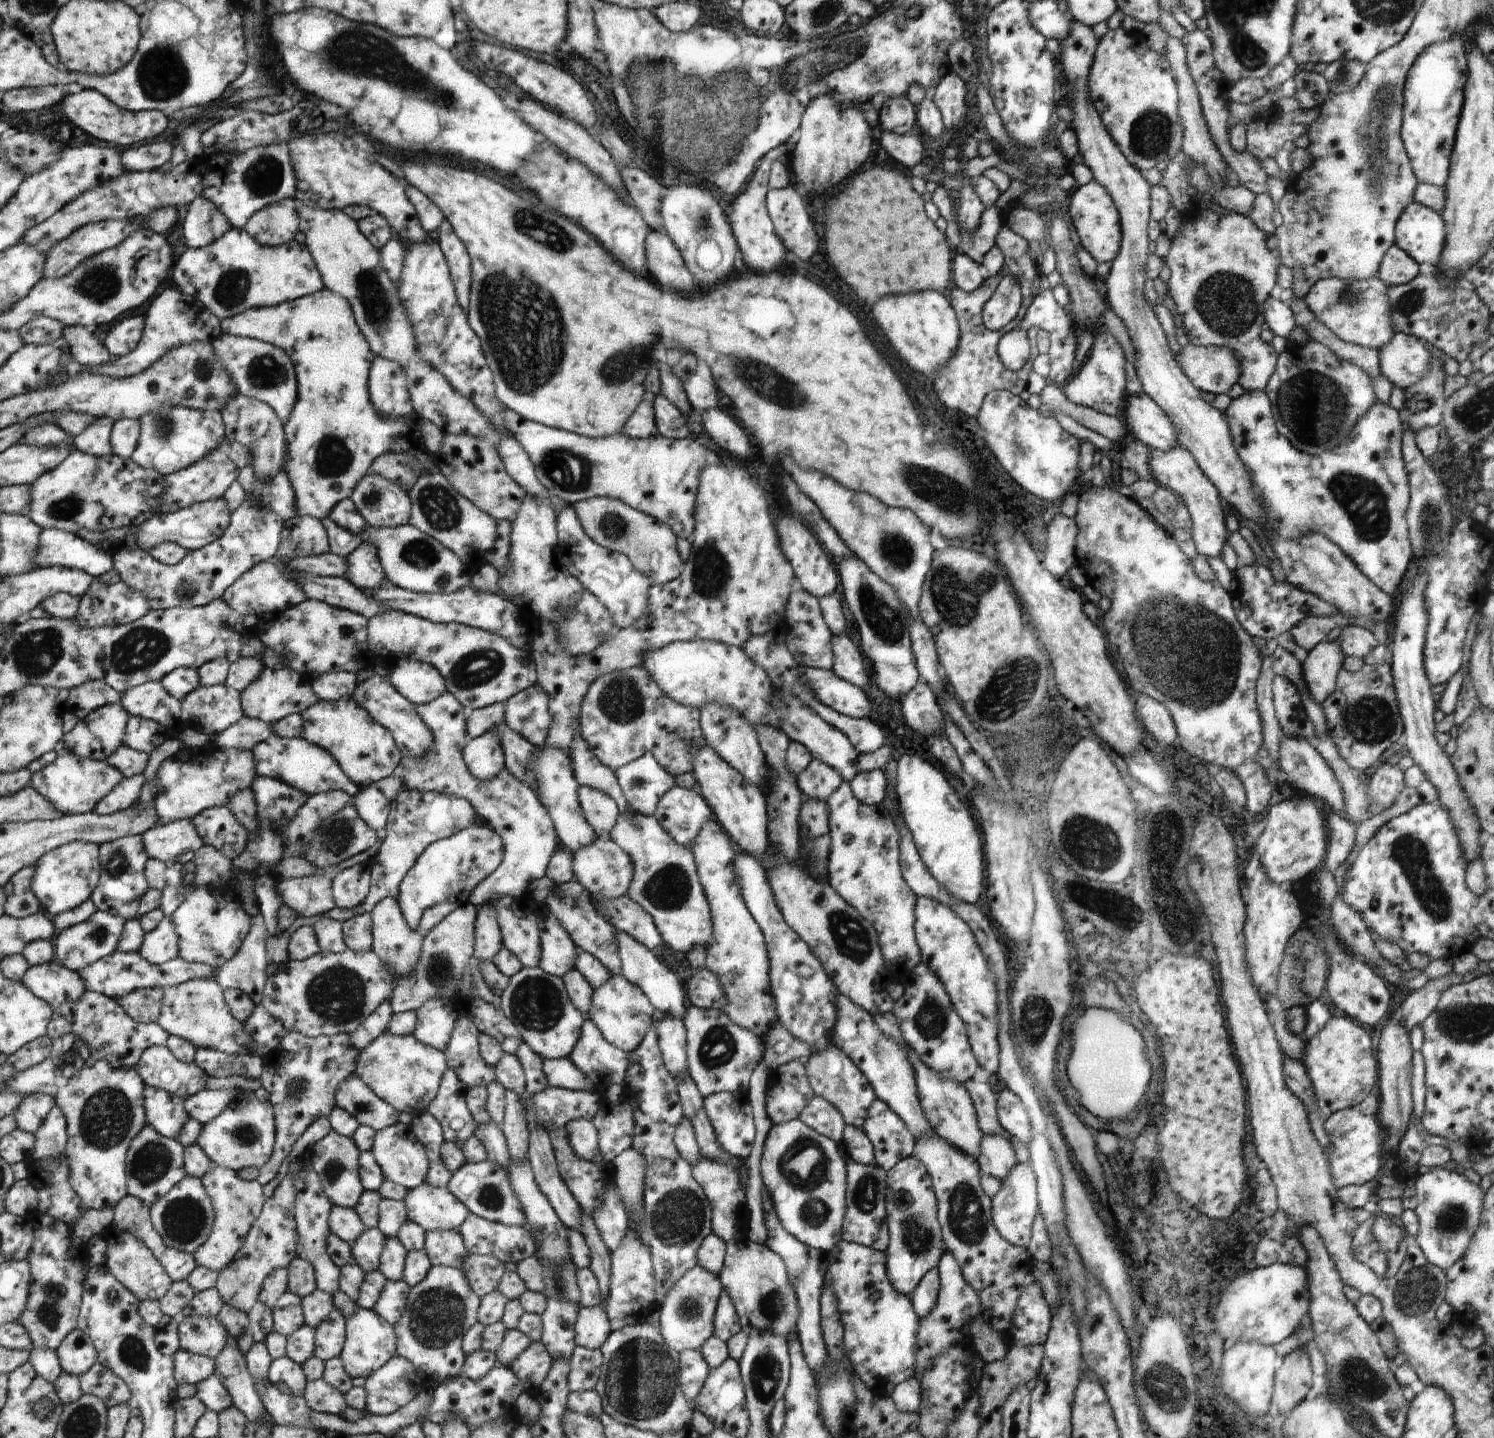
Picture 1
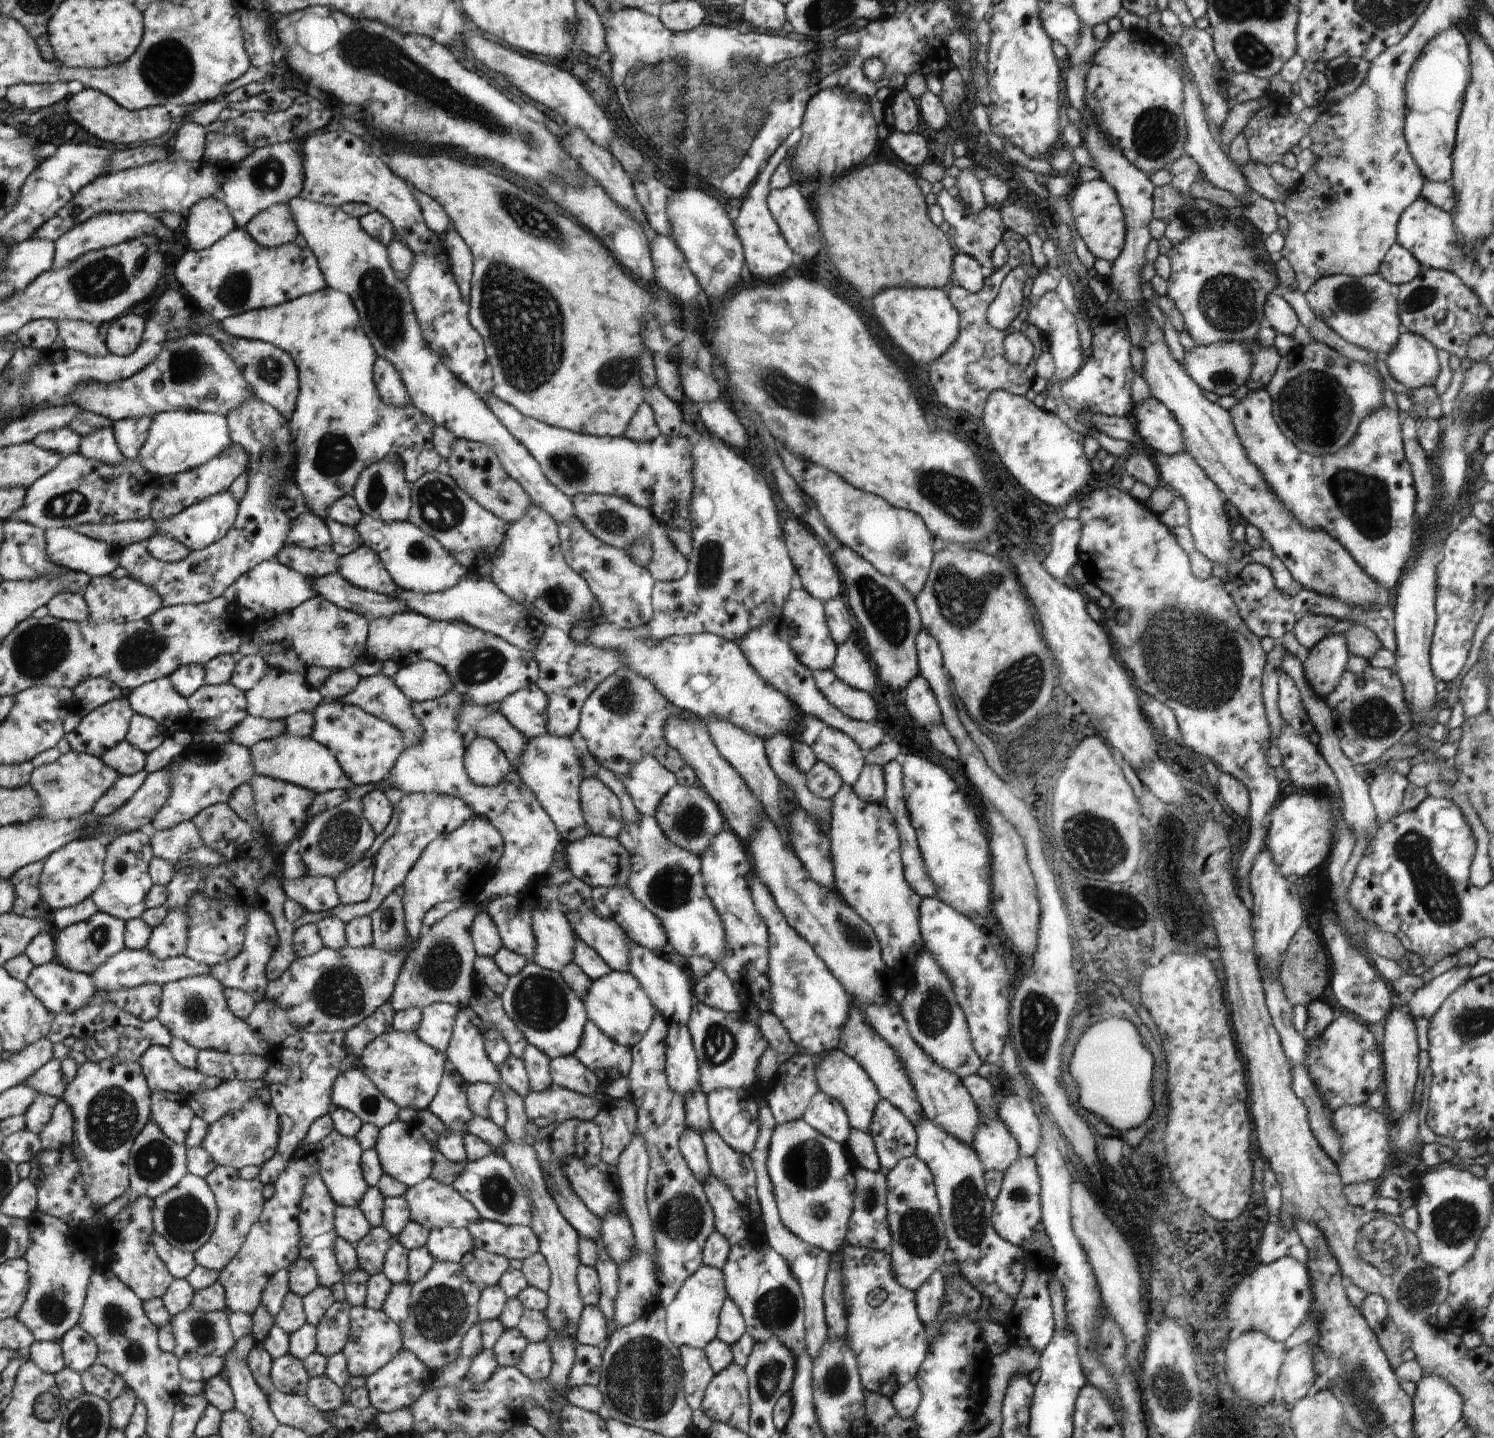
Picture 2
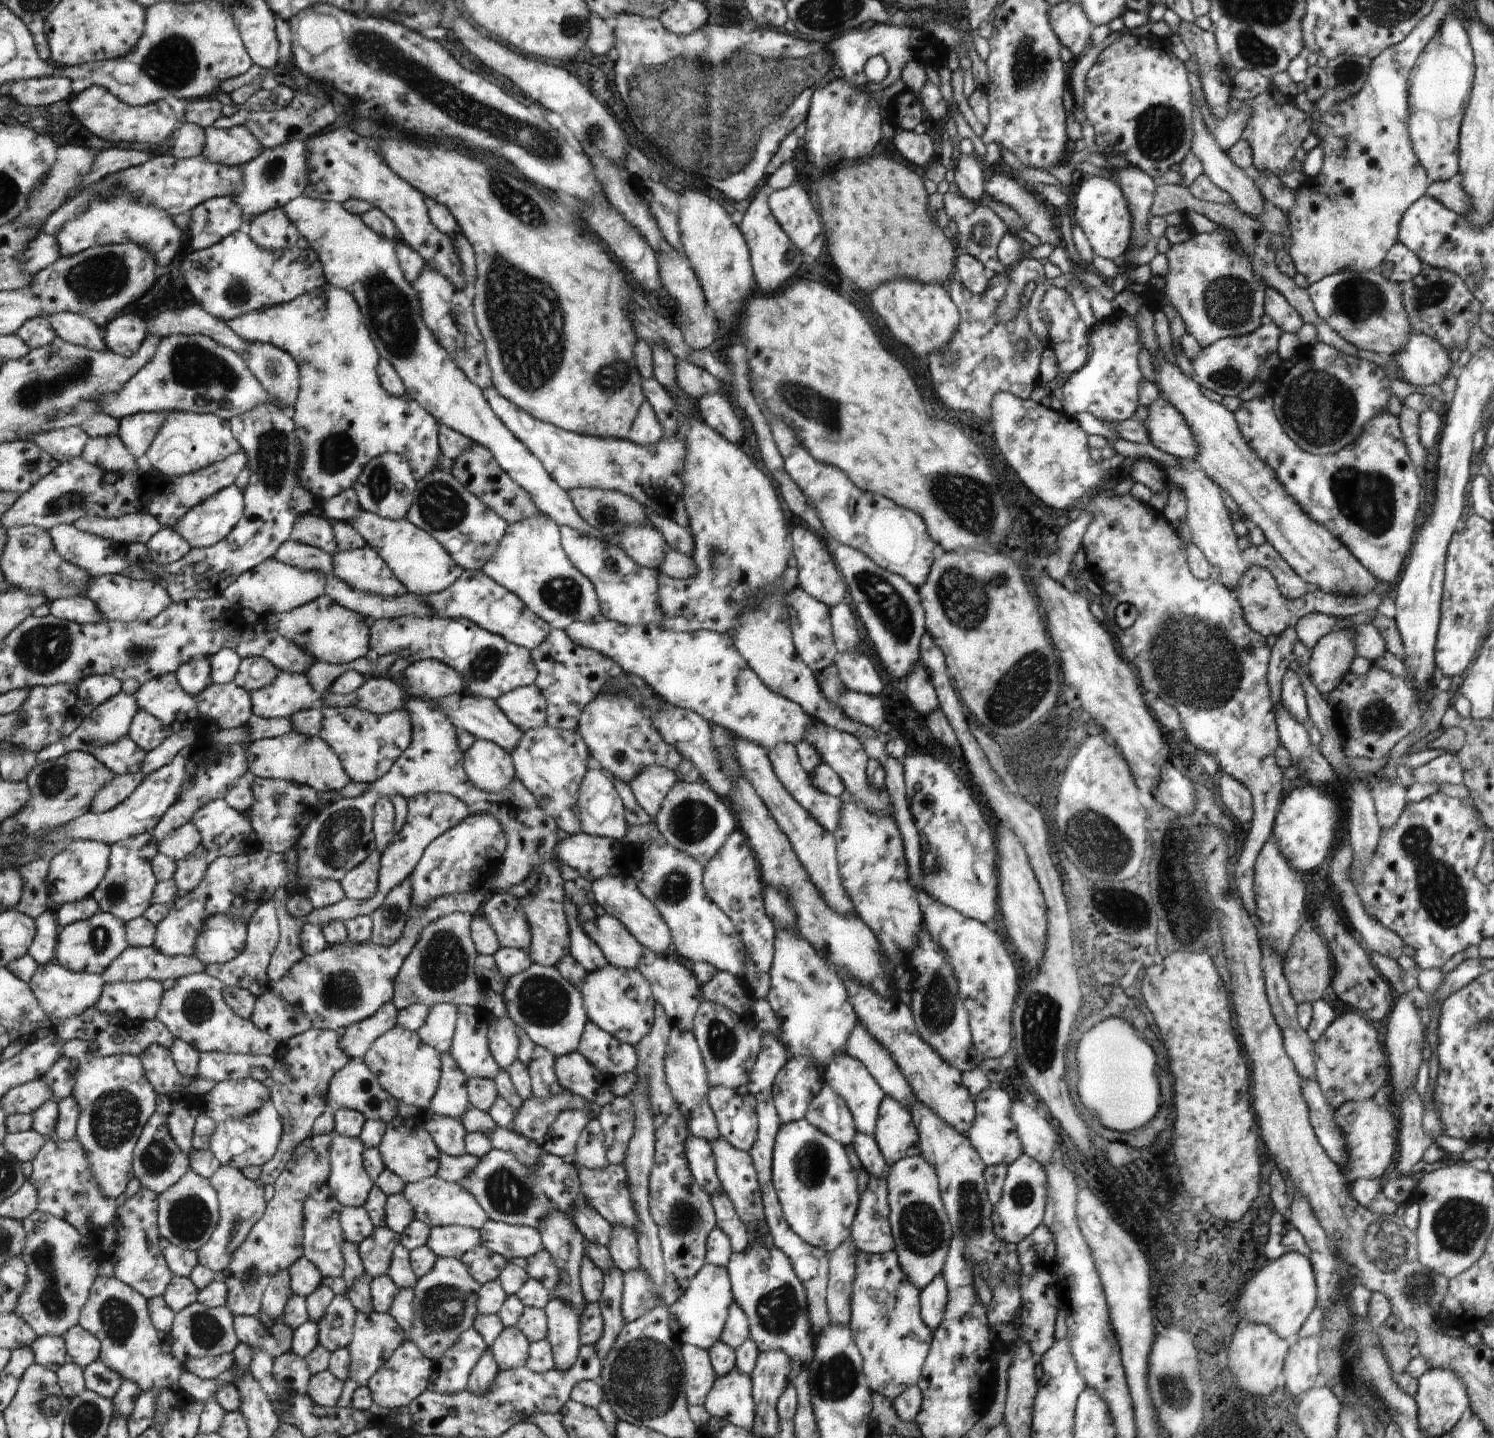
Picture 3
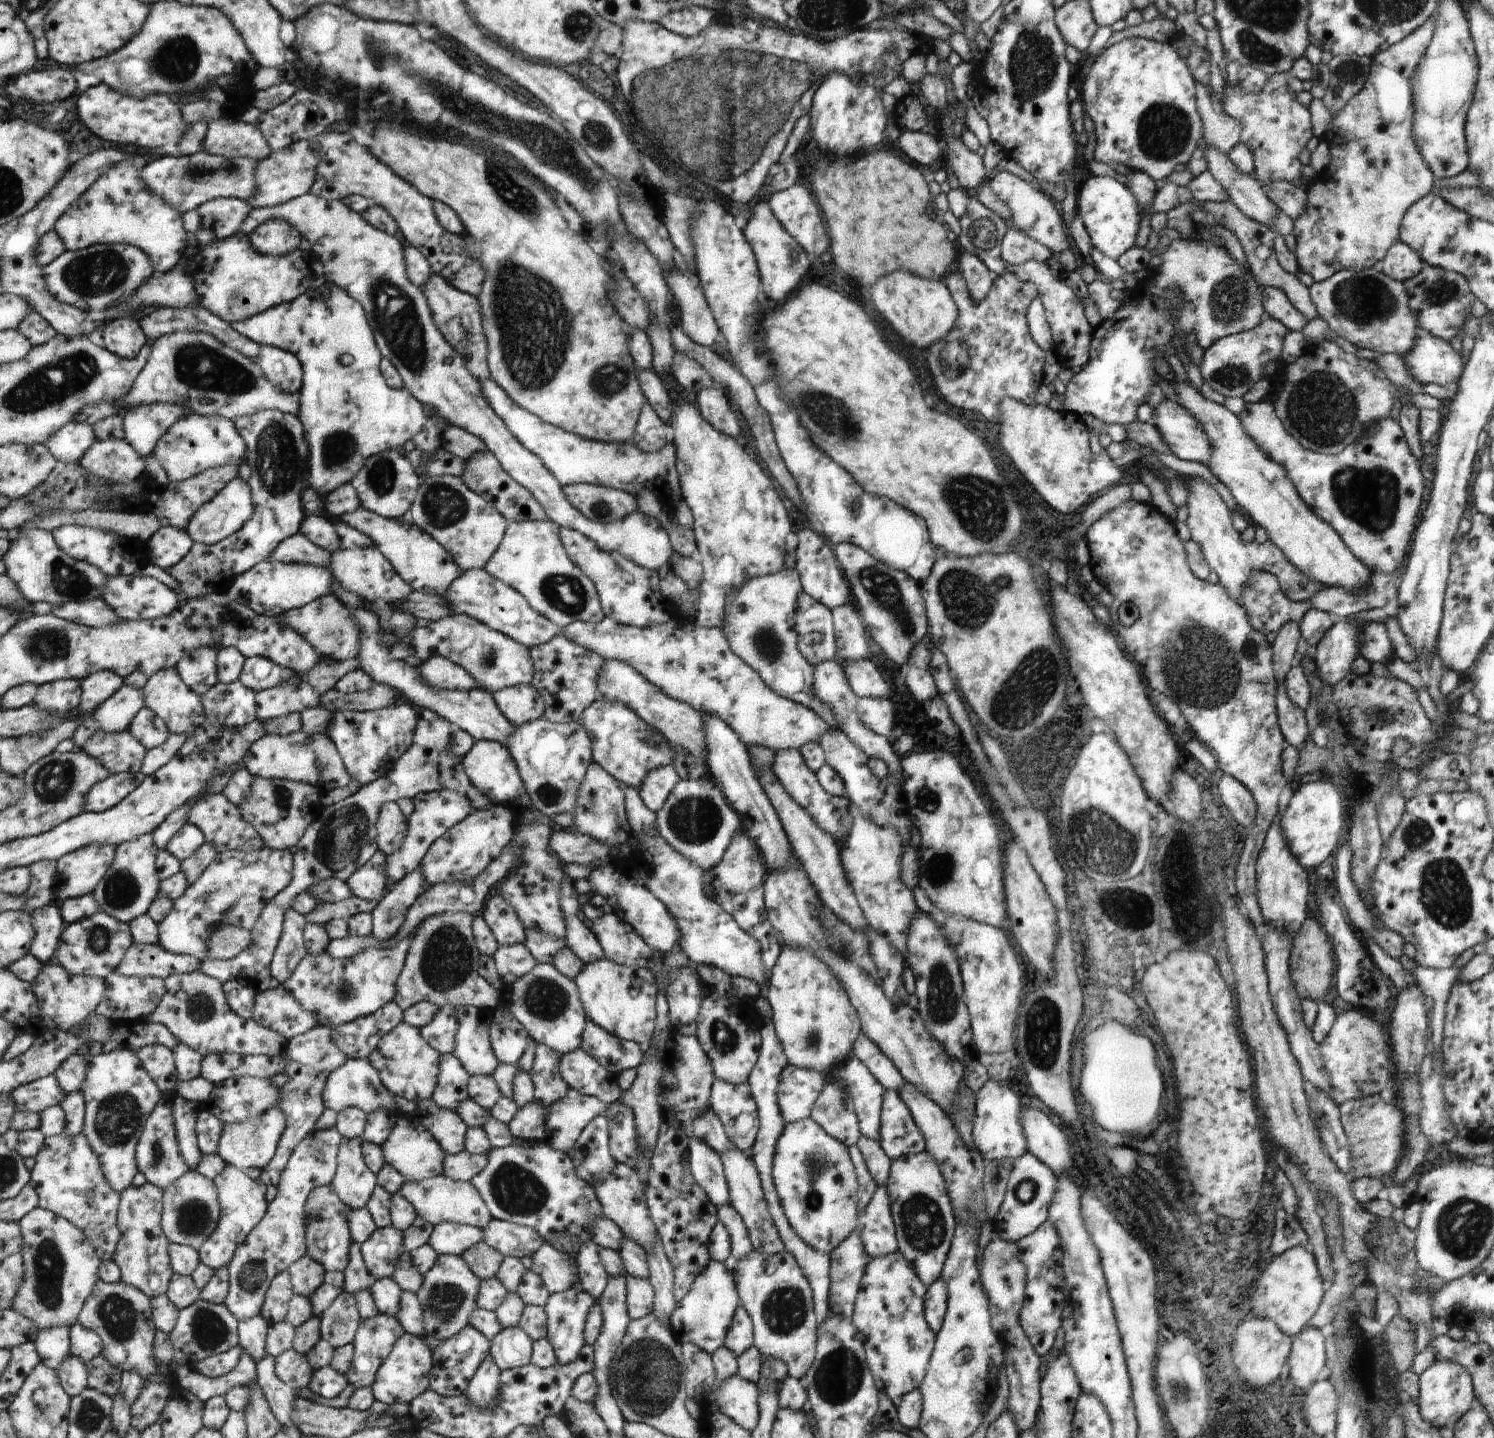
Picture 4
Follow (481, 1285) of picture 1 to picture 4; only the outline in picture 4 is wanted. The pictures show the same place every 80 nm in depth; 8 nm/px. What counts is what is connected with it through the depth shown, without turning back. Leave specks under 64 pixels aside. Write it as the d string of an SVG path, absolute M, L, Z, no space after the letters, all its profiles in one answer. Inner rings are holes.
M483 1240L465 1250L461 1256L482 1281L496 1276L502 1261L505 1259Z

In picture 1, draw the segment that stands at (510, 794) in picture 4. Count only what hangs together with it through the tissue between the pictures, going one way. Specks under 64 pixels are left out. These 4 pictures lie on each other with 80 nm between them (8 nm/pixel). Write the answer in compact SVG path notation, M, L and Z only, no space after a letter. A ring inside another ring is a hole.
M490 728L478 737L469 738L463 748L468 770L480 780L494 779L505 770L506 760L501 736Z

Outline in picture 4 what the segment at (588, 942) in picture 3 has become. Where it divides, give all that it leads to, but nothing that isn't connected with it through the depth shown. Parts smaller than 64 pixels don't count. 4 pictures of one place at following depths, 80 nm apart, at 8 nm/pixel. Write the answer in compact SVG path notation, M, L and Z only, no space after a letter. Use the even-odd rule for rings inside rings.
M565 876L561 884L561 908L568 925L566 942L570 950L587 965L604 959L605 951L597 936L594 936L590 923L582 916L579 895L580 892L574 888L573 882Z

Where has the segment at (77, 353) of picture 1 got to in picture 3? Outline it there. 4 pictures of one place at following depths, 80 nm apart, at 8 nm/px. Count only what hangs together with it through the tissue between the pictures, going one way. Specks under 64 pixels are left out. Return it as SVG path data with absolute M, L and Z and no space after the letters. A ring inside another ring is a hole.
M52 312L45 318L50 320L58 337L69 344L98 348L98 352L108 349L102 342L103 329L94 324L89 317L74 312Z

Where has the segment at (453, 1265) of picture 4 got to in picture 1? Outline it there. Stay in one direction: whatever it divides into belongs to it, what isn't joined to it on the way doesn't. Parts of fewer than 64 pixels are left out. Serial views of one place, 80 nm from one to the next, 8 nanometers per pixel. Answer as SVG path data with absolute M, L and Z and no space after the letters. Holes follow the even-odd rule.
M431 1265L426 1276L409 1290L400 1320L393 1325L397 1336L396 1355L412 1362L421 1378L428 1378L430 1386L436 1386L446 1382L449 1378L461 1376L466 1360L463 1347L464 1336L478 1321L477 1312L480 1306L481 1298L471 1288L463 1269Z

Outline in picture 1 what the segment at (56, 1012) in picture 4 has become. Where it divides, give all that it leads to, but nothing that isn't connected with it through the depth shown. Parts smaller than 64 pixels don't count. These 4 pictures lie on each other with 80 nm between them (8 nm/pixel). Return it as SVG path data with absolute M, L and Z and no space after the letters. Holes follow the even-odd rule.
M58 960L30 967L23 982L55 1009L63 1001L76 1002L86 992L80 975Z

